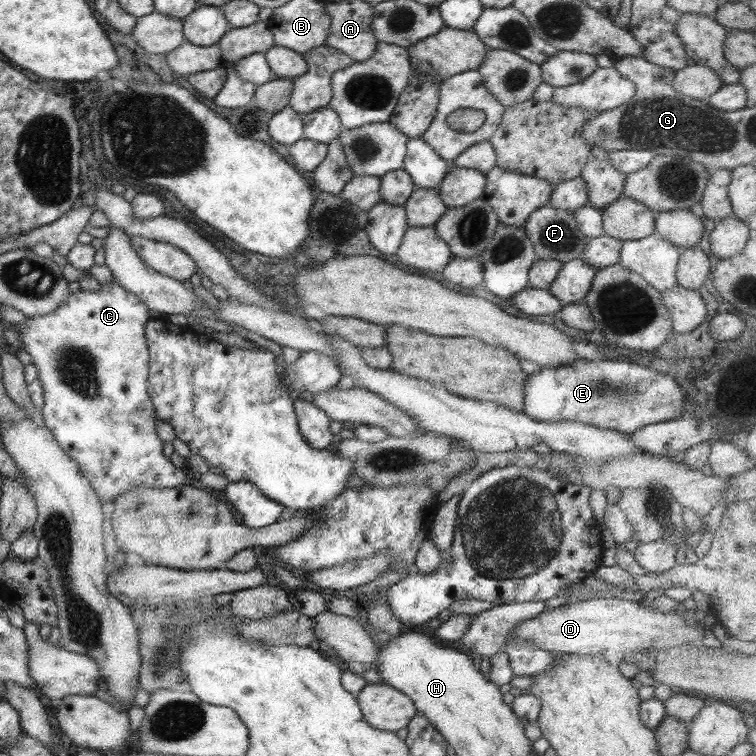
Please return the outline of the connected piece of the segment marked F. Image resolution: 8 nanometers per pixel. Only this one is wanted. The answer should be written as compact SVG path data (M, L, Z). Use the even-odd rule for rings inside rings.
M548 205L534 210L522 226L538 259L569 262L580 258L588 238L581 234L571 211Z

